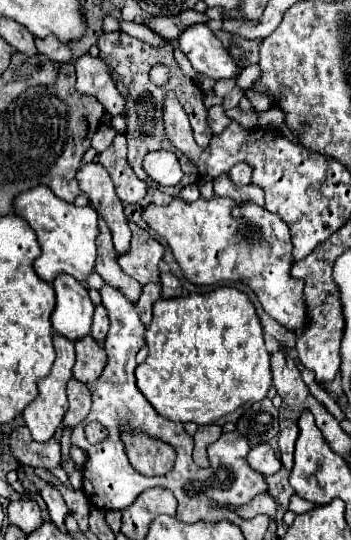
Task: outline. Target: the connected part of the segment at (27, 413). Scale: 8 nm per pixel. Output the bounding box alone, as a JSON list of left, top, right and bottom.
[23,334,75,442]

